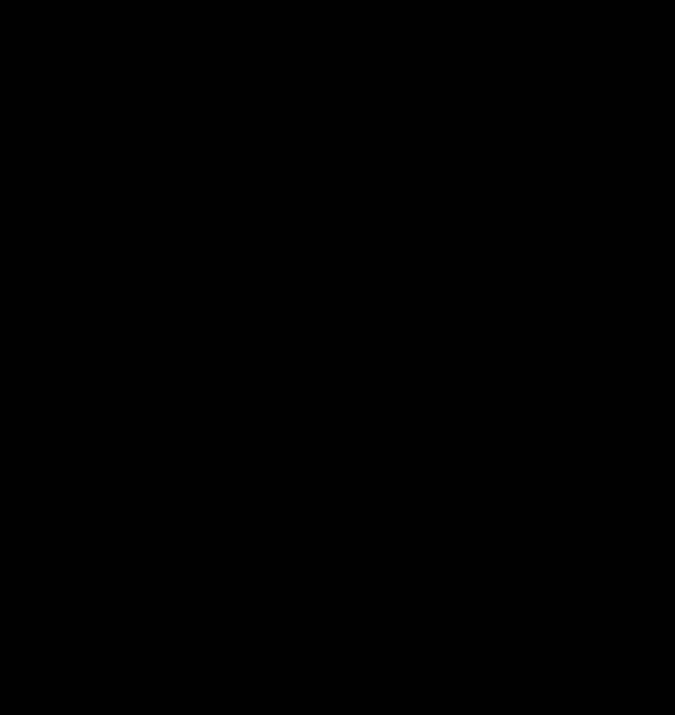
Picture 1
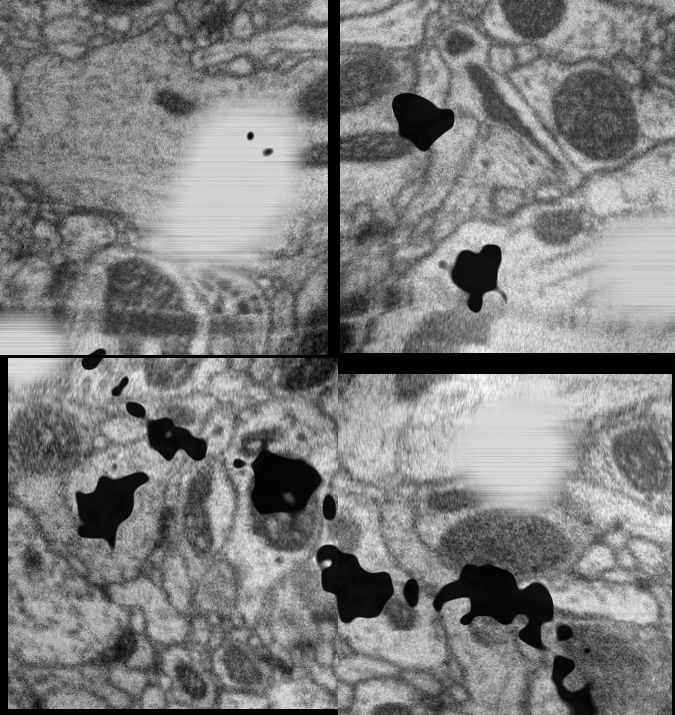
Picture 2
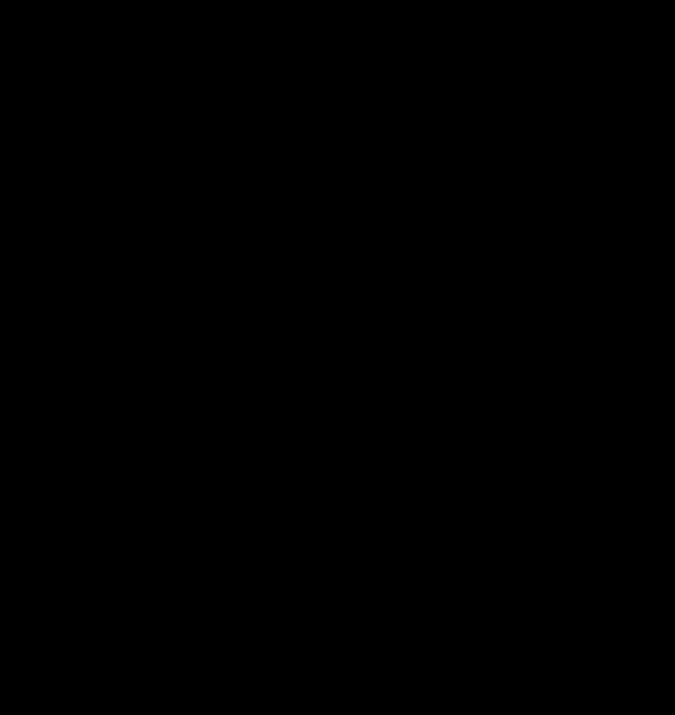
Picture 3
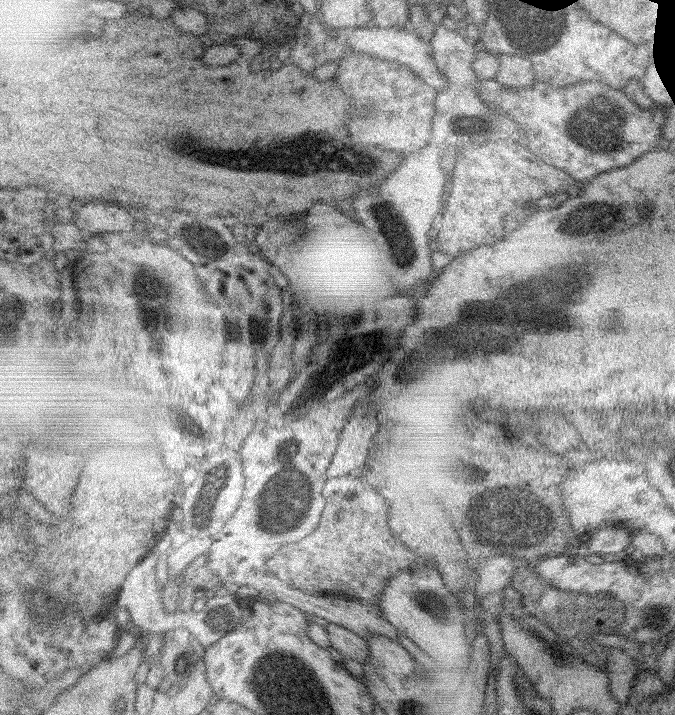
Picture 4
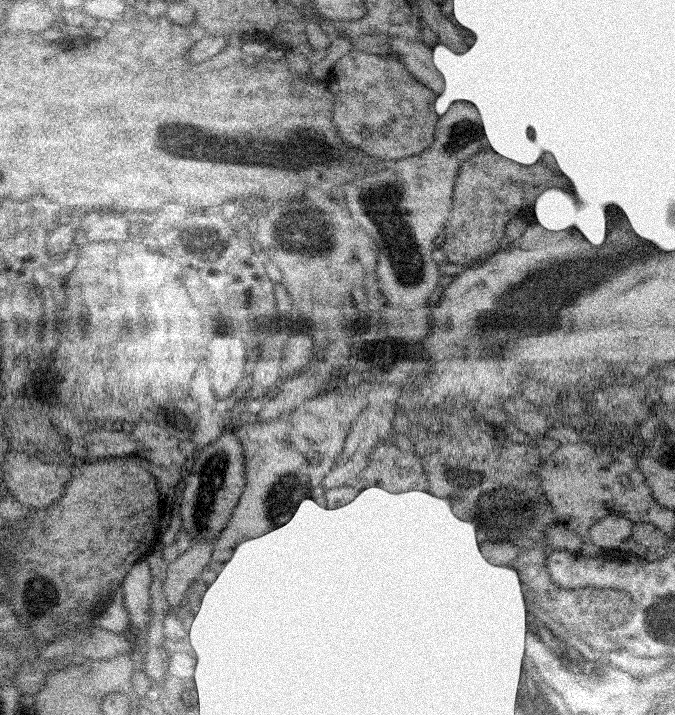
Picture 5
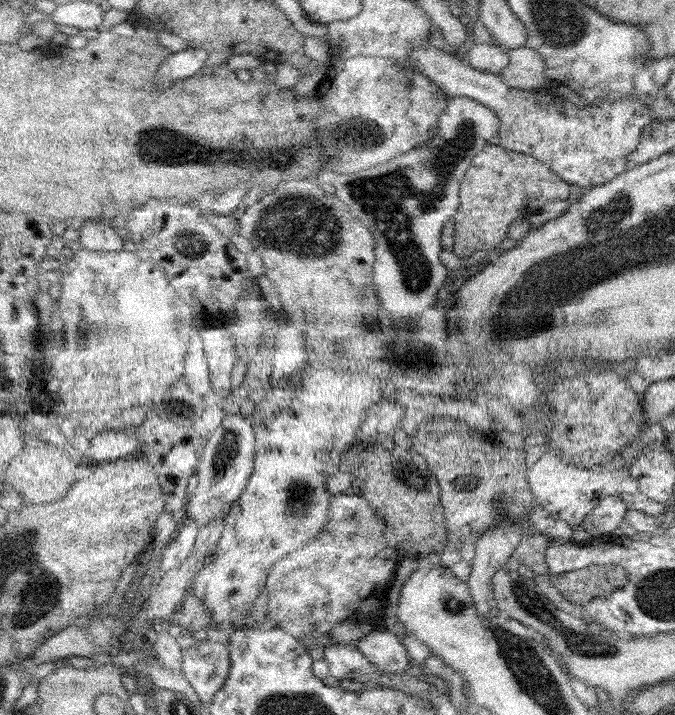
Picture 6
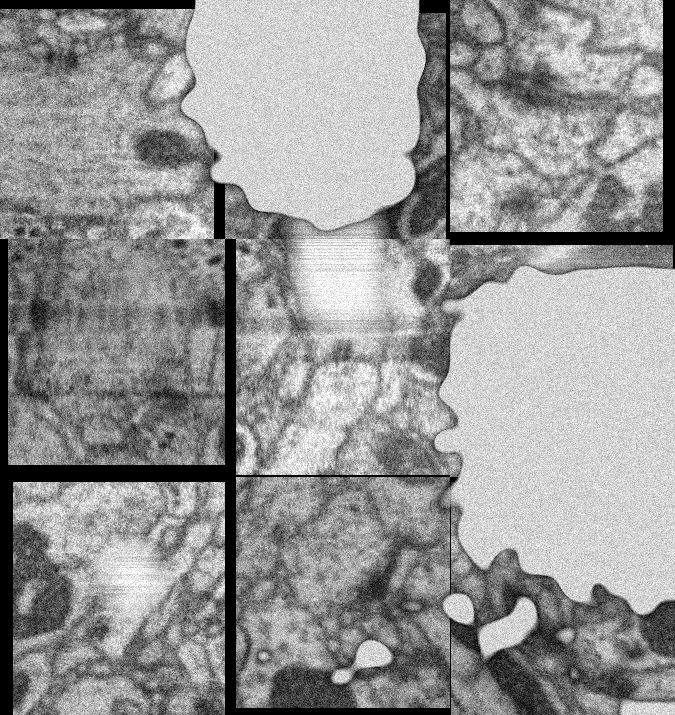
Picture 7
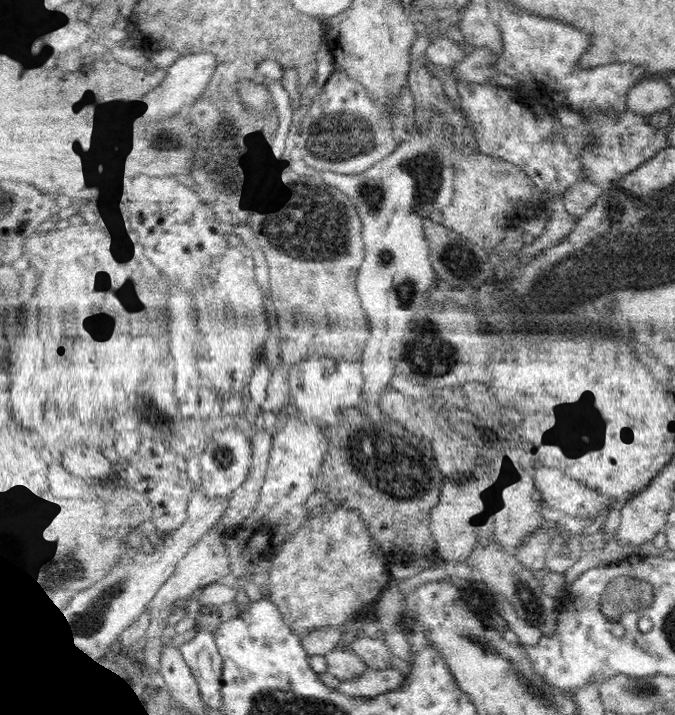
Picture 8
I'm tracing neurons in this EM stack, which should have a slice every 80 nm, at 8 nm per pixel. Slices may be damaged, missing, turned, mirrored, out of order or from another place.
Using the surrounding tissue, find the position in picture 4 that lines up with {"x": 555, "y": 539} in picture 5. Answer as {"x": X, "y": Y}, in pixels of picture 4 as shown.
{"x": 558, "y": 545}

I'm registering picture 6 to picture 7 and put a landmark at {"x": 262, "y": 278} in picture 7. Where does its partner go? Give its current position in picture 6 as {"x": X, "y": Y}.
{"x": 237, "y": 274}

